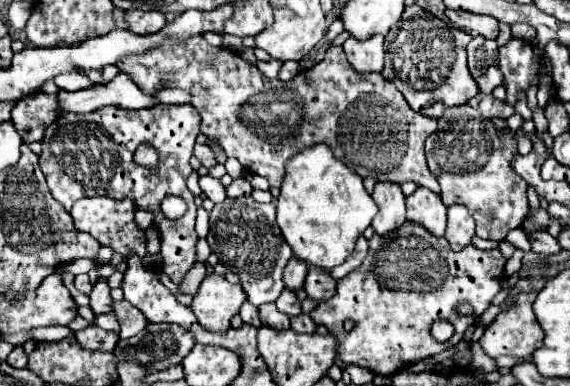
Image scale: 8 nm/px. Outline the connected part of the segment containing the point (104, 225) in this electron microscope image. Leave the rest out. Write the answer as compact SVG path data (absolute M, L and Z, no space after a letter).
M91 197L91 199L77 201L71 209L71 217L75 221L75 229L93 235L101 245L113 247L123 257L127 257L131 249L139 253L141 257L145 257L147 255L145 253L145 233L137 229L137 225L133 223L135 209L137 207L133 205L133 201L113 201L109 197Z

